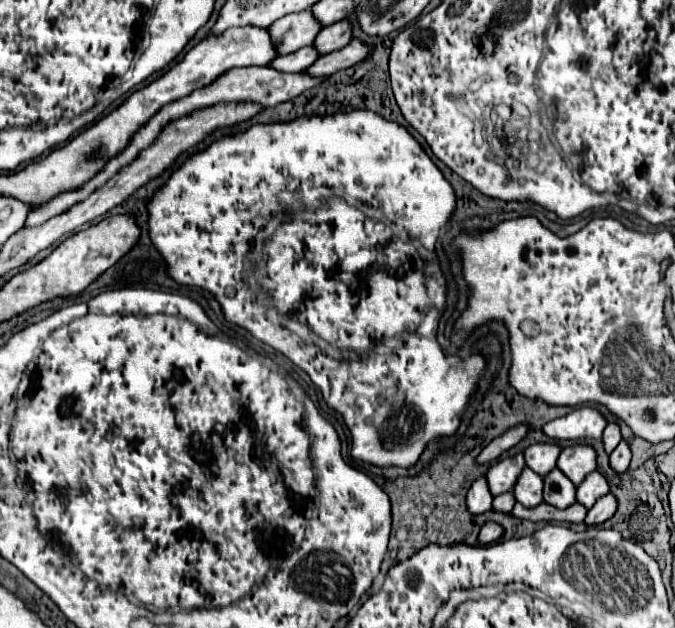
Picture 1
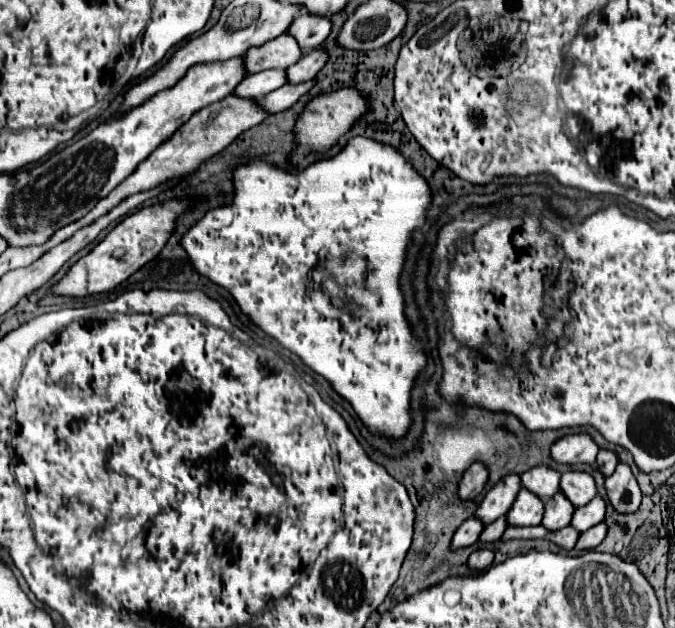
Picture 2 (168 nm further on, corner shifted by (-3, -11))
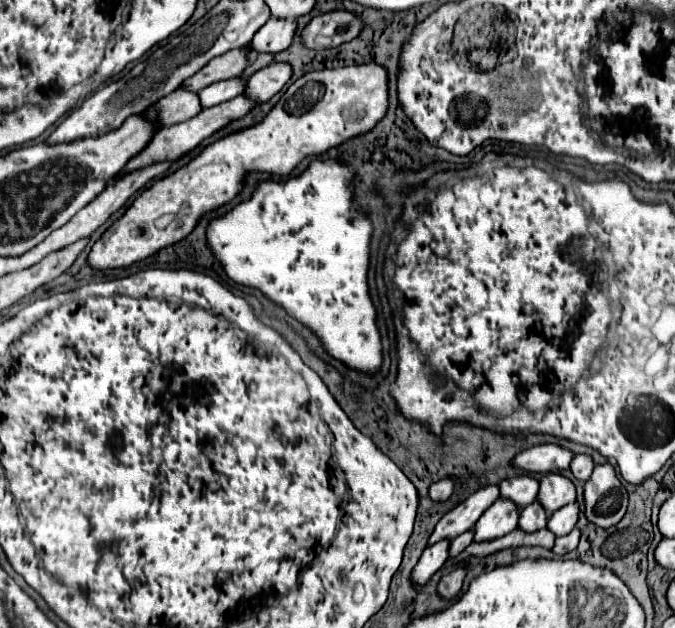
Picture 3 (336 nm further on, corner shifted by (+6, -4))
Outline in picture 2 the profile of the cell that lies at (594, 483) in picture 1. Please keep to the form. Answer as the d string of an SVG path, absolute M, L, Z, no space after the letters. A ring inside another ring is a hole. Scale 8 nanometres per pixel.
M596 497L596 499L592 499L588 505L584 505L584 507L580 507L580 509L574 511L570 525L572 525L578 533L584 533L584 531L588 531L590 527L602 523L604 513L606 513L606 503L602 501L602 497Z

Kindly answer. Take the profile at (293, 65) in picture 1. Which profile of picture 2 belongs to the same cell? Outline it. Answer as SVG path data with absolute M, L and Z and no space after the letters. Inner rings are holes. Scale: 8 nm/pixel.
M268 69L268 71L256 73L256 75L246 75L236 85L232 95L240 97L240 99L260 99L260 95L268 95L270 91L274 91L282 85L284 85L284 71Z

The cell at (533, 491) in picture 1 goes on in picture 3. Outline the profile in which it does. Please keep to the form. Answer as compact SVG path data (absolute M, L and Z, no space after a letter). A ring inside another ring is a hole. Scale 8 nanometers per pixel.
M497 500L493 506L485 510L485 514L475 524L475 542L493 540L505 536L507 532L517 528L521 508L515 508L511 500Z

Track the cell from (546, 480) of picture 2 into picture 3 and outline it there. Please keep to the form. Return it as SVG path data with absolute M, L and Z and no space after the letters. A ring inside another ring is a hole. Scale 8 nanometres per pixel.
M513 476L513 478L505 478L499 484L499 490L501 490L501 498L511 498L517 506L525 508L539 494L539 480L531 476Z

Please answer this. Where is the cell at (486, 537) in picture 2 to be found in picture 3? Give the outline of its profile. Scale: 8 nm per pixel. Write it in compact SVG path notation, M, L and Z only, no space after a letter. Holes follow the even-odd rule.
M467 530L467 532L463 532L461 536L457 536L455 540L451 540L451 546L449 546L449 556L451 558L455 558L455 556L459 556L471 542L473 542L473 530Z

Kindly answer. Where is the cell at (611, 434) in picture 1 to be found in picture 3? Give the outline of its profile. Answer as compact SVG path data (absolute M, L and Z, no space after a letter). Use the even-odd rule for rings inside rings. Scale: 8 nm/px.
M577 454L577 456L573 458L573 462L571 462L571 472L573 472L573 476L575 476L577 480L583 480L583 482L591 476L593 468L595 468L595 462L593 462L593 458L591 458L589 454Z

